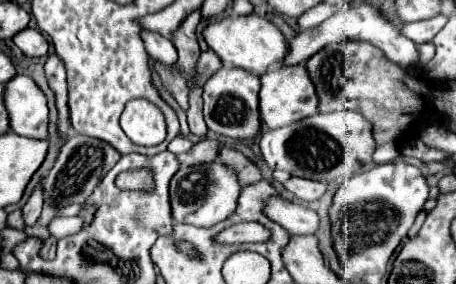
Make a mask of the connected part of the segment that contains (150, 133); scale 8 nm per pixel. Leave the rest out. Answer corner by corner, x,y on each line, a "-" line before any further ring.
144,98
128,102
122,112
120,126
124,134
140,146
156,146
166,138
166,122
160,108
152,106

